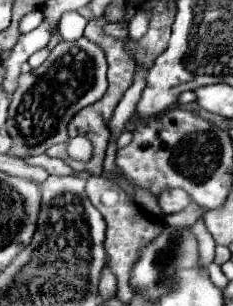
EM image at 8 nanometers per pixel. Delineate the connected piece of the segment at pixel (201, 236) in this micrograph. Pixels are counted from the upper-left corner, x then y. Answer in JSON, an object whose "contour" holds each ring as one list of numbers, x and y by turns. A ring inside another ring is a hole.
{"contour":[[199,218,199,220,195,222,195,226,191,228,191,232,195,234,195,238,197,238,197,242,199,242,199,264,201,264,203,268,207,268,209,262,213,260,213,256,215,256,215,240,211,238,209,230,205,228,203,218]]}

